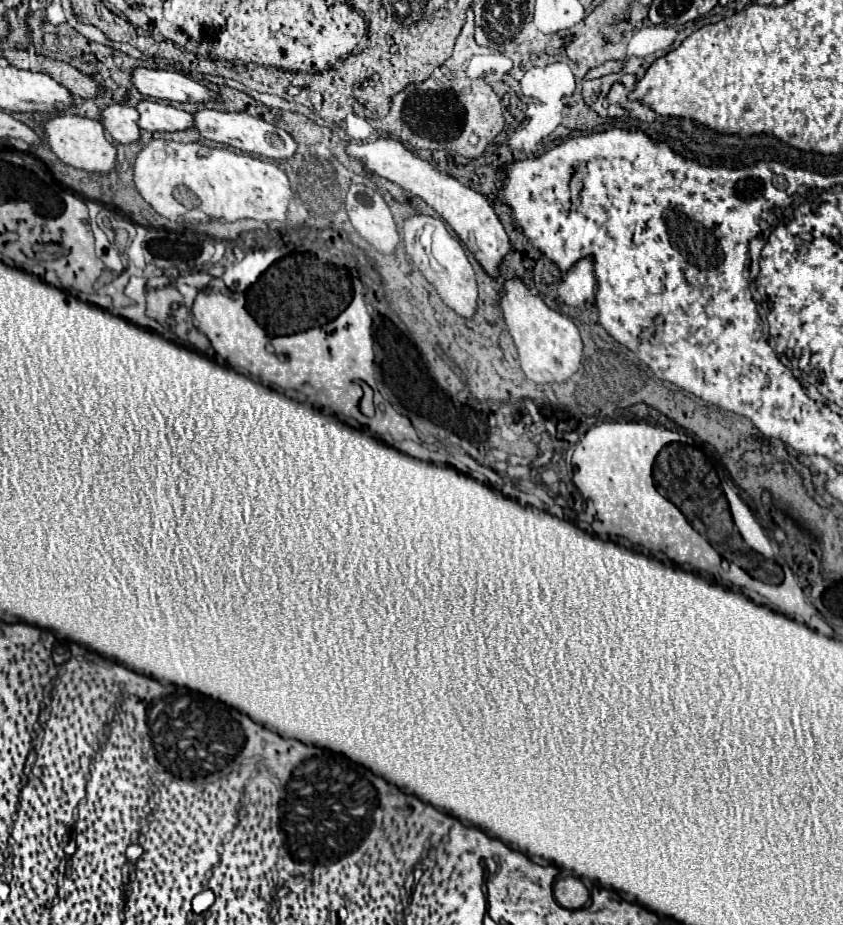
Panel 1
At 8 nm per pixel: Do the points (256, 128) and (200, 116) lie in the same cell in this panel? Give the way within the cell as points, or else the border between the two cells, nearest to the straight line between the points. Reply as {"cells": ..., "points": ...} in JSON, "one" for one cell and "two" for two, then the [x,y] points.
{"cells":"one","points":[[221,119]]}

